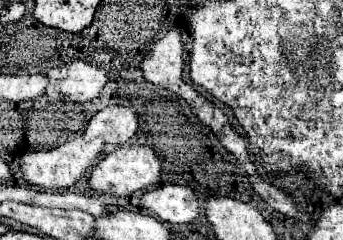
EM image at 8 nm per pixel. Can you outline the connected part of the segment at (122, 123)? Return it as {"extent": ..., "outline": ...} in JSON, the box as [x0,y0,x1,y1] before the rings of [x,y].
{"extent":[83,105,137,145],"outline":[[[111,105],[91,117],[83,139],[91,141],[93,137],[101,137],[109,145],[125,145],[137,133],[137,127],[137,115],[131,107]]]}

